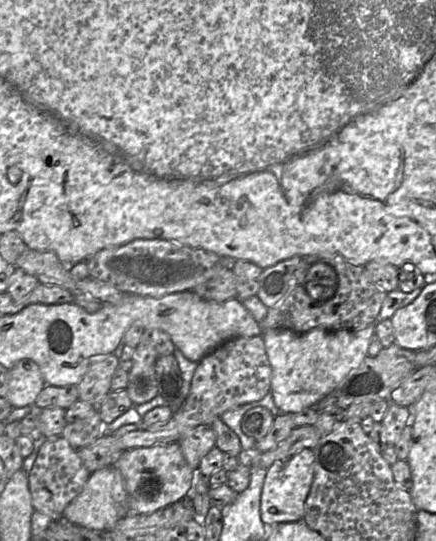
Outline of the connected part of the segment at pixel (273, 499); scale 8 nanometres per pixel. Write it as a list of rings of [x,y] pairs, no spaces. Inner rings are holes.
[[[305,448],[293,456],[275,461],[268,469],[261,492],[260,516],[264,524],[304,521],[305,501],[314,478],[314,453]]]

